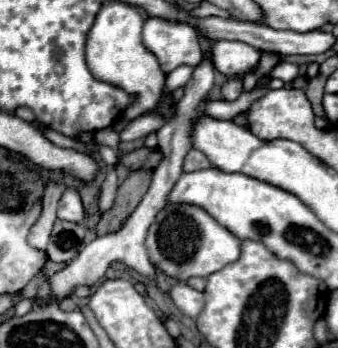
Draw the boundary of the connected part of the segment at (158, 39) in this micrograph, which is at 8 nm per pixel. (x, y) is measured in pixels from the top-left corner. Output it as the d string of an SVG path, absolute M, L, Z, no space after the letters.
M150 16L143 25L143 44L157 56L163 72L181 64L197 66L203 58L199 34L191 24L171 24Z

